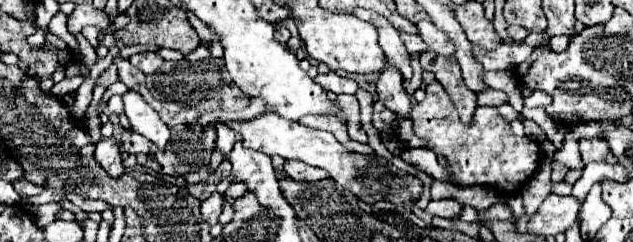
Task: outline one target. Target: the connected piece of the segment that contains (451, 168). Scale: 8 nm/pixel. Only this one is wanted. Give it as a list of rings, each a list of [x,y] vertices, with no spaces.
[[[436,81],[426,87],[426,99],[412,109],[412,125],[416,135],[428,141],[428,149],[448,159],[446,171],[456,187],[488,185],[500,193],[514,193],[540,161],[540,145],[530,137],[516,137],[510,123],[494,107],[478,107],[472,125],[464,125],[444,87]]]

